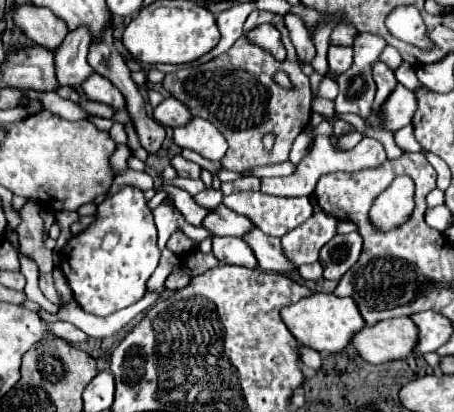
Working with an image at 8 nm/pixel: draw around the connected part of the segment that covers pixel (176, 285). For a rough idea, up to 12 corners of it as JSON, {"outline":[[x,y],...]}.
{"outline":[[182,268],[172,272],[164,286],[179,290],[189,284],[191,277]]}

